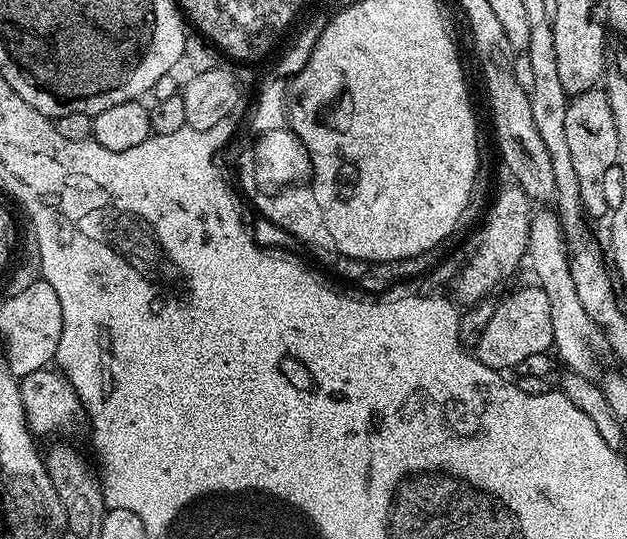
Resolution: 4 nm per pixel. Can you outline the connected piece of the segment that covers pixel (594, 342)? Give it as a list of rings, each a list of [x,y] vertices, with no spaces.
[[[550,208],[537,209],[530,217],[529,240],[526,244],[526,262],[536,276],[535,283],[541,288],[551,305],[551,319],[553,332],[553,349],[558,352],[557,357],[565,363],[564,366],[582,375],[593,379],[598,370],[598,357],[604,354],[604,339],[598,325],[584,311],[584,306],[577,295],[576,284],[572,281],[569,254],[566,251],[566,241],[562,235],[562,226],[559,224],[557,213]]]

